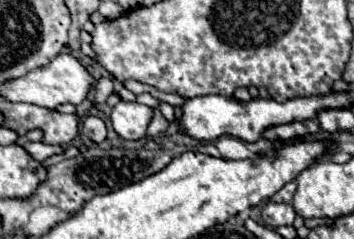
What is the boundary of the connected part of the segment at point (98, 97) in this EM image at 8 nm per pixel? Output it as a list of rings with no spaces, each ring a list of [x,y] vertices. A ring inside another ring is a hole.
[[[101,78],[101,80],[99,80],[99,92],[93,96],[93,106],[105,102],[105,98],[111,94],[111,84],[113,84],[113,82],[111,82],[109,78]]]

